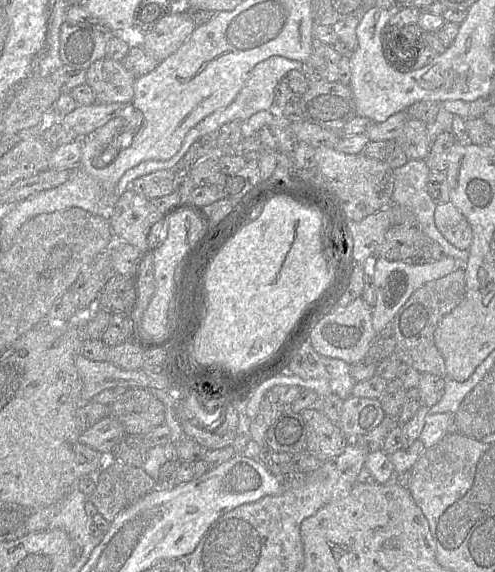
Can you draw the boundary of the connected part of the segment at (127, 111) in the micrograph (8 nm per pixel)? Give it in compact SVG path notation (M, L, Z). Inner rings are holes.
M132 103L92 104L77 108L62 118L63 125L83 138L105 125L109 120L121 117L127 125L139 129L143 116Z

